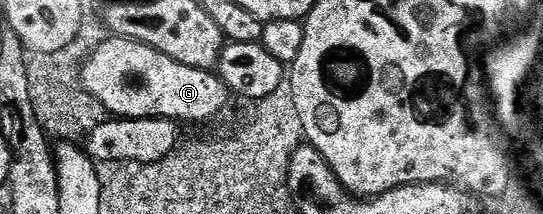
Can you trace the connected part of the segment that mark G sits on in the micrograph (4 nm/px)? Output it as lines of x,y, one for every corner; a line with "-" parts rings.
109,36
82,65
82,88
109,114
120,119
161,117
163,121
212,121
228,105
230,94
215,72
186,67
154,47
132,41
129,37

